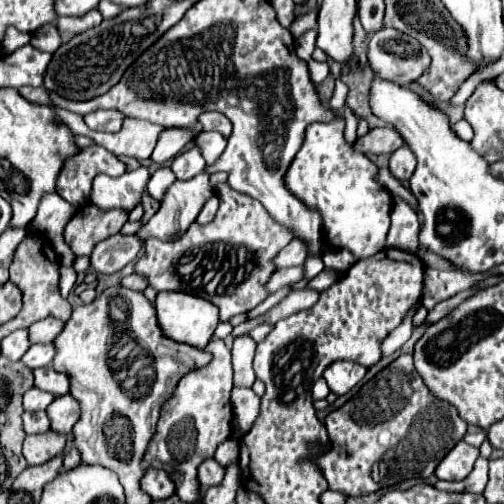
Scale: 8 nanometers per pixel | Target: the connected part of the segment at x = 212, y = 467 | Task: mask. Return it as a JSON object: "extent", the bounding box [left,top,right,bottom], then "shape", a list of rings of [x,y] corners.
{"extent":[199,458,225,488],"shape":[[[211,458],[211,460],[205,460],[201,466],[199,466],[199,482],[203,488],[211,488],[211,486],[217,486],[221,484],[225,476],[225,470]]]}

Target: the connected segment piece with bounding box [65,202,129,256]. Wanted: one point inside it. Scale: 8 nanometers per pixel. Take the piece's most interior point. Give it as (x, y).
(90, 225)

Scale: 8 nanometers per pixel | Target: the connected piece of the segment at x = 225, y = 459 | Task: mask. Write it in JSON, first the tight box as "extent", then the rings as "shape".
{"extent":[215,440,239,468],"shape":[[[227,440],[225,444],[221,444],[219,448],[217,448],[217,452],[215,452],[215,460],[223,466],[223,468],[227,468],[231,462],[238,461],[239,458],[239,441],[238,440]]]}

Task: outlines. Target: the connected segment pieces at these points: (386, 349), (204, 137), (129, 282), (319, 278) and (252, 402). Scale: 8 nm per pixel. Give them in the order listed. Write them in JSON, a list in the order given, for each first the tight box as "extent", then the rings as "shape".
[{"extent":[383,302,421,356],"shape":[[[421,302],[413,308],[413,310],[409,310],[407,312],[407,316],[403,318],[403,322],[383,340],[383,356],[387,356],[387,354],[393,354],[401,344],[405,344],[407,340],[409,340],[409,336],[411,336],[411,332],[413,332],[413,326],[411,326],[411,318],[413,318],[413,314],[417,312],[421,308]]]},{"extent":[195,132,227,164],"shape":[[[199,132],[195,144],[197,144],[197,148],[201,150],[205,162],[207,162],[207,164],[213,164],[213,162],[223,154],[223,148],[227,146],[227,140],[221,138],[221,134]]]},{"extent":[120,273,148,291],"shape":[[[133,273],[129,276],[124,277],[120,284],[135,291],[143,291],[148,286],[148,281],[144,277]]]},{"extent":[309,270,337,290],"shape":[[[323,270],[321,274],[317,274],[317,276],[309,282],[309,286],[317,288],[317,290],[327,290],[327,288],[335,282],[335,276],[337,276],[335,270]]]},{"extent":[231,386,261,438],"shape":[[[233,386],[231,402],[233,402],[235,416],[237,416],[237,428],[239,428],[239,438],[241,438],[243,434],[247,434],[247,430],[253,426],[253,422],[259,416],[261,398],[253,390]]]}]

